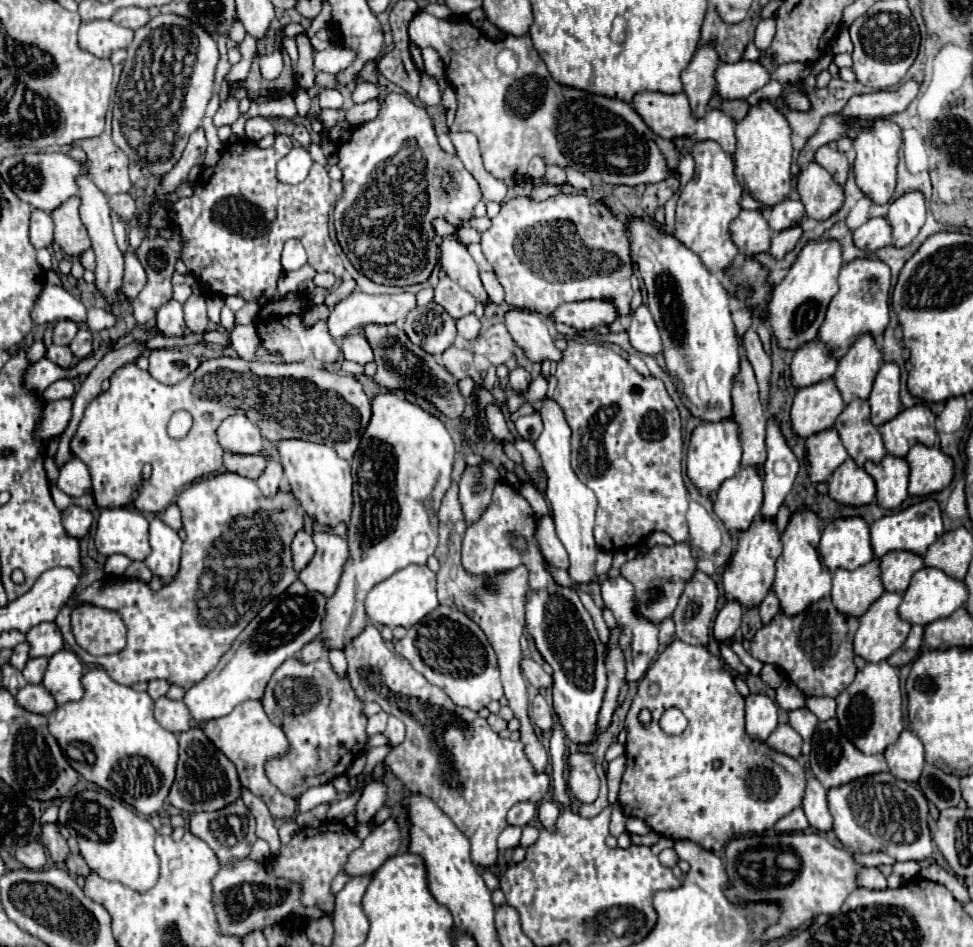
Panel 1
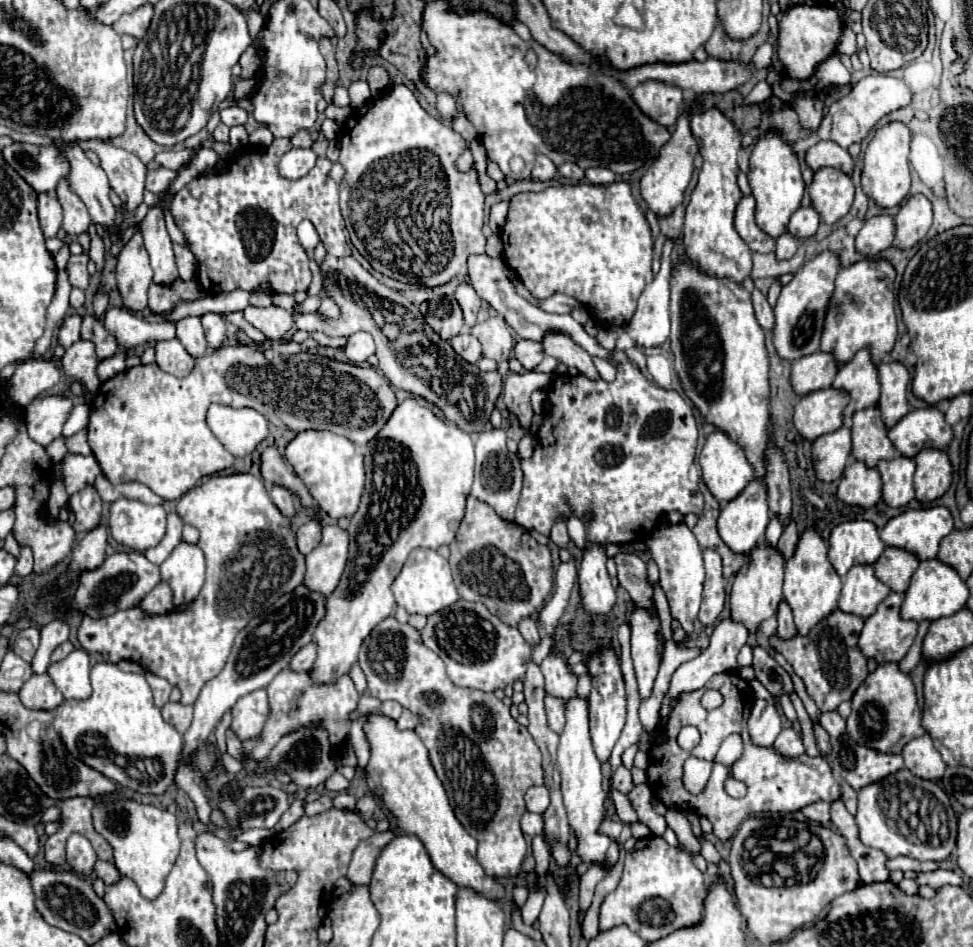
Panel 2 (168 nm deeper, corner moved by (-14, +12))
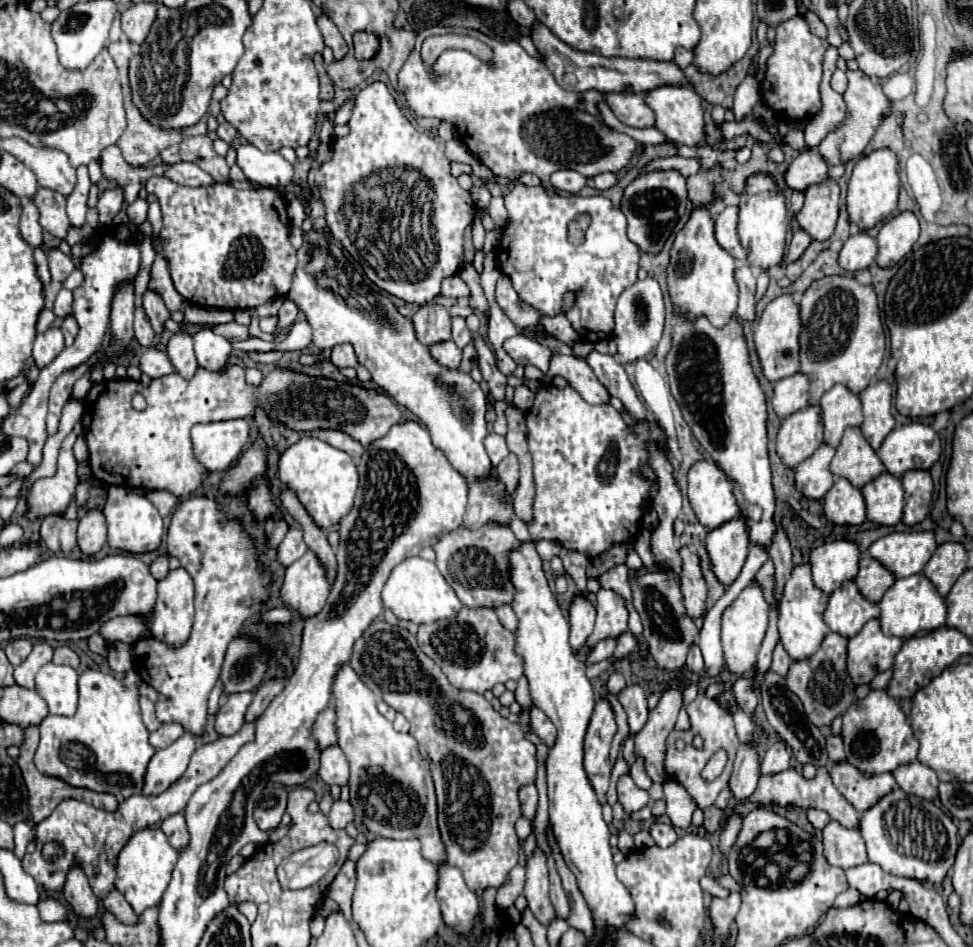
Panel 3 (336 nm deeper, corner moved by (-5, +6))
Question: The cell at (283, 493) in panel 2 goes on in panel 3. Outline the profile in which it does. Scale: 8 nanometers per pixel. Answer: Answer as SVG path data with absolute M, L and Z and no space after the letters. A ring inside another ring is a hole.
M269 520L269 522L265 524L265 532L267 532L269 542L271 542L273 546L277 546L277 544L285 538L287 530L289 530L289 526L287 526L285 520Z

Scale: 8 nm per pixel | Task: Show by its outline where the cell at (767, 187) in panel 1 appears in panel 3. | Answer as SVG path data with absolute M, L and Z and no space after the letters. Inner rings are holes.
M753 174L749 182L745 182L745 190L741 192L739 202L739 238L743 248L749 252L747 262L757 268L773 268L783 260L785 234L787 234L787 204L785 194L779 192L775 178L771 174Z

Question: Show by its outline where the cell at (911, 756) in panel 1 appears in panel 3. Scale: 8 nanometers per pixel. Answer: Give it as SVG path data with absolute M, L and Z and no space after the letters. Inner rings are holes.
M913 760L905 766L899 766L893 772L897 784L907 792L907 794L915 794L927 800L933 800L937 796L937 774L933 772L933 768L921 764L919 760Z

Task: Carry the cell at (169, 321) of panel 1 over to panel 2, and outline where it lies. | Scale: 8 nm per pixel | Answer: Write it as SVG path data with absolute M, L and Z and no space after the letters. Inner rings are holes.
M182 318L178 322L176 338L184 344L184 348L188 350L190 356L202 358L206 354L206 338L202 332L200 318Z

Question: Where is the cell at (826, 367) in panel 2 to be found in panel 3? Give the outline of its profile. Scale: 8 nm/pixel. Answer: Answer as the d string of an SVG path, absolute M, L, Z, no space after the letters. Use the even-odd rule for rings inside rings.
M797 372L789 378L781 378L775 382L775 396L773 408L779 418L787 418L793 412L809 406L809 388L811 382L805 374Z

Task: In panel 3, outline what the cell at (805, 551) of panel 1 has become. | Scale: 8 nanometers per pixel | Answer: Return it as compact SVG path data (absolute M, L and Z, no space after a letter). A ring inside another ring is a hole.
M805 562L805 564L793 566L789 582L785 582L785 594L781 596L781 602L779 602L779 636L781 636L781 642L787 650L787 654L793 660L809 658L811 654L815 654L817 646L829 632L829 628L823 620L827 602L829 602L829 596L813 584L811 564Z

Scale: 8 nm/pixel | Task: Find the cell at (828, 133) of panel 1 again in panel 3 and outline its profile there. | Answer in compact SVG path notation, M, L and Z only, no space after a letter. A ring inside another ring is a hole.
M847 70L847 78L849 78L849 88L843 94L843 100L847 104L847 118L827 134L825 140L821 140L821 144L817 146L819 154L829 162L829 164L839 164L839 162L847 162L855 156L859 156L867 142L871 140L871 136L875 134L875 130L879 128L879 124L883 122L887 110L889 110L889 100L881 88L881 84L869 76L865 76L861 70Z

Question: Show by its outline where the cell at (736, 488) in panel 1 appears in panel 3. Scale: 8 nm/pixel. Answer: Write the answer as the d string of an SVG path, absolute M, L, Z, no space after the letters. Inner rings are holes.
M737 516L715 530L707 532L707 552L711 558L711 566L721 584L729 586L743 568L747 558L749 542L749 526L743 516Z

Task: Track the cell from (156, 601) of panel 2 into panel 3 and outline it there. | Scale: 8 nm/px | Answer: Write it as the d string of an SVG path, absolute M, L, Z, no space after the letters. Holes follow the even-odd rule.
M137 614L133 616L117 616L117 618L111 618L109 622L105 622L101 626L101 634L107 642L137 642L141 632L145 632L149 628L149 622L151 618L137 618Z

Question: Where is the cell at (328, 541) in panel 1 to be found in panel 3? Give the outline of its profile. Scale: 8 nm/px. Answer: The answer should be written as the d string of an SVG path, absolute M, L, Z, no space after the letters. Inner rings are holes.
M307 550L297 562L293 562L281 586L281 596L287 606L295 608L303 616L317 614L329 596L329 578L325 566L313 550Z

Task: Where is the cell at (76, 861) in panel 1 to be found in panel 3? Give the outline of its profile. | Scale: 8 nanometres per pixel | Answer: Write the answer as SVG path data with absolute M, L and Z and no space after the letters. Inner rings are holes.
M115 888L115 890L111 890L105 898L103 898L103 904L105 904L105 908L109 908L121 922L137 922L137 916L135 916L135 912L133 912L133 908L127 904L127 900L123 898L123 894Z

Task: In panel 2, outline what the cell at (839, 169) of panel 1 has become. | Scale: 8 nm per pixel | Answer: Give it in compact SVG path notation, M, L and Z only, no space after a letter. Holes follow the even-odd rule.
M820 140L818 144L814 144L806 152L806 164L812 172L818 172L820 168L830 166L830 168L838 168L838 170L850 174L854 168L852 156L844 148L834 144L832 140Z

